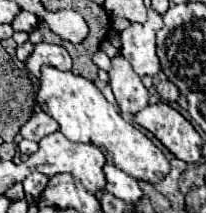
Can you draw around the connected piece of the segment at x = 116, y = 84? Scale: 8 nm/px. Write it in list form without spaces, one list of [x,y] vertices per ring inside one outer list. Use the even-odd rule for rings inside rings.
[[[115,57],[111,63],[113,67],[109,71],[109,85],[121,111],[131,115],[139,113],[149,103],[149,91],[125,57]]]

